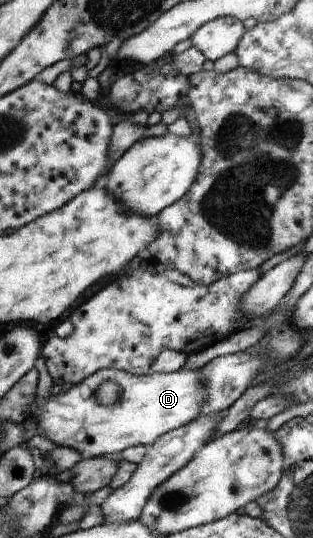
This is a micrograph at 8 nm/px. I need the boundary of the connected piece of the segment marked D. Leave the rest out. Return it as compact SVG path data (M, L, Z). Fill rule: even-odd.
M103 368L81 383L72 386L67 392L61 391L56 396L51 394L41 403L33 400L27 407L28 416L23 423L29 424L33 433L47 437L51 443L78 451L82 459L106 457L108 460L117 461L123 449L135 447L135 445L153 445L164 433L172 432L188 424L191 419L199 417L200 409L204 407L207 396L203 378L200 377L200 369L187 371L181 368L171 373L153 372L152 375L138 376L123 370ZM103 381L113 382L120 389L118 400L113 405L98 403L97 390Z

